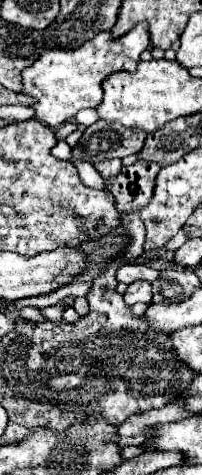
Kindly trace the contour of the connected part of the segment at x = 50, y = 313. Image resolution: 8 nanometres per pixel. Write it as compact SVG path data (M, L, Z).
M65 297L65 299L61 299L59 303L55 303L55 305L51 305L51 307L45 307L45 309L41 309L41 311L43 311L43 315L45 315L47 321L59 321L61 315L63 315L63 311L65 311L67 307L73 307L73 303L75 303L75 297Z

